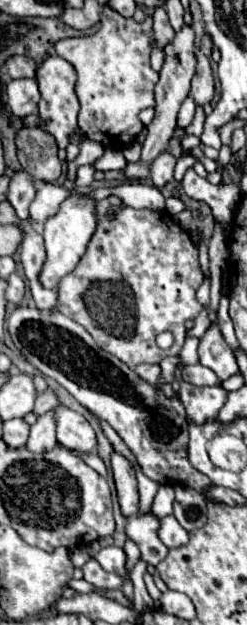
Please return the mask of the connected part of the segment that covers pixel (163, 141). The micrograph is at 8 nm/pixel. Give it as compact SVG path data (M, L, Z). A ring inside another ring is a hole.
M183 25L183 29L175 35L175 39L167 45L167 57L165 57L165 63L163 63L163 69L161 69L161 77L155 85L155 117L153 121L147 125L147 137L145 141L141 143L141 157L139 161L127 161L123 173L129 181L143 181L149 177L149 167L151 163L163 153L167 151L167 143L173 135L173 129L177 127L177 113L179 113L179 107L181 103L185 101L185 97L189 95L189 85L191 85L191 77L195 73L195 33L193 33L193 27L187 27Z

